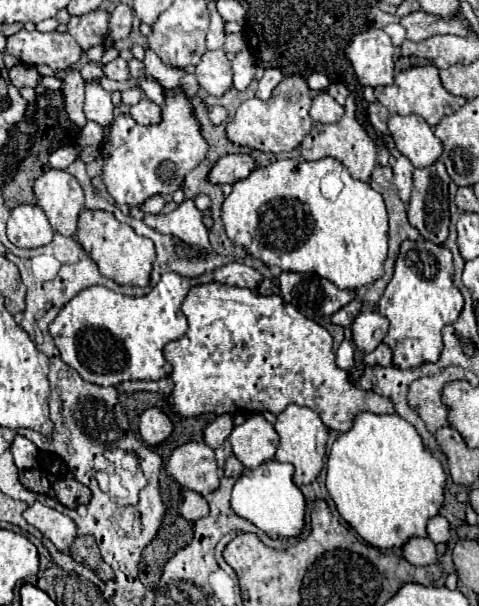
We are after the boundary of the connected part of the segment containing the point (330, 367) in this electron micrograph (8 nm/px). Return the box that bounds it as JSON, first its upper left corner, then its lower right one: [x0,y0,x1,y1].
[164,284,394,432]

